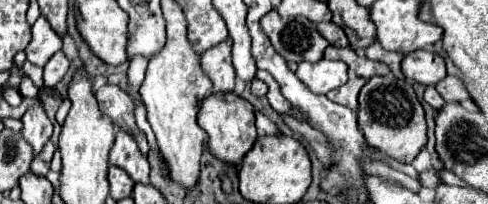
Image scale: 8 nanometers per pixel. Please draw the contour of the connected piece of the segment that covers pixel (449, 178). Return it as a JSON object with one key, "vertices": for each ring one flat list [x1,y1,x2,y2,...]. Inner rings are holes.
{"vertices":[[436,169,436,173,438,173,438,177,442,179,442,183,456,185,459,187,467,187,467,184,462,181,462,179,454,175,452,171,448,171,448,169]]}

